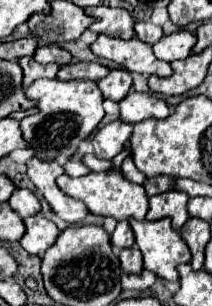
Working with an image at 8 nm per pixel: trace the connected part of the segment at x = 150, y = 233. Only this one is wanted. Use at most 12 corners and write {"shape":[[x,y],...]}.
{"shape":[[130,219],[144,269],[178,281],[190,249],[170,219]]}

